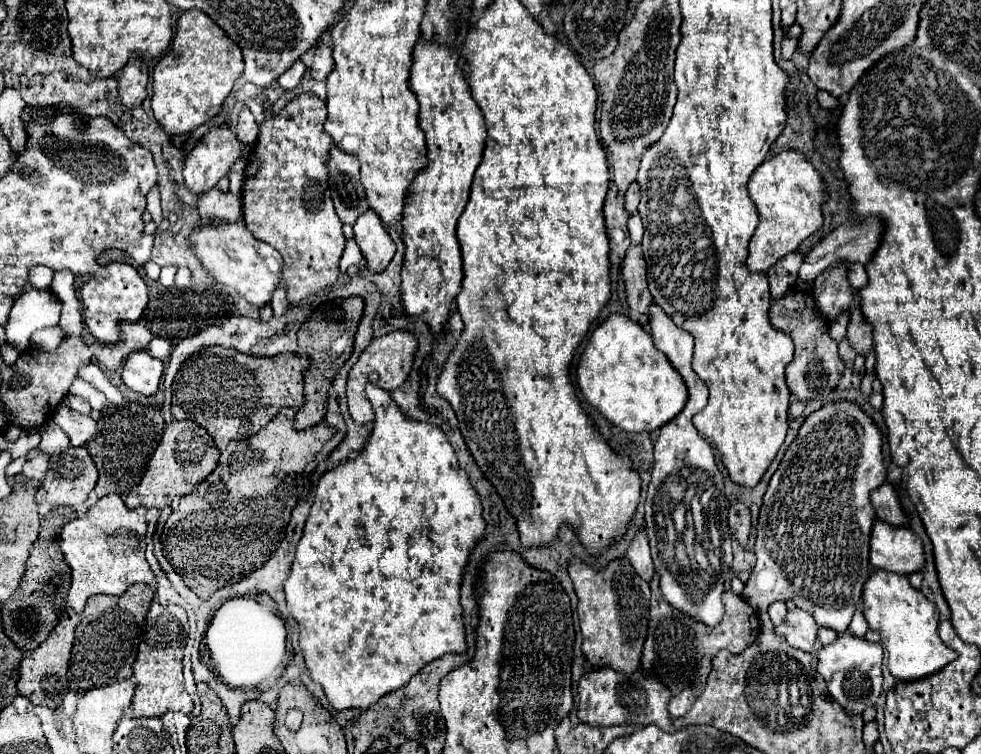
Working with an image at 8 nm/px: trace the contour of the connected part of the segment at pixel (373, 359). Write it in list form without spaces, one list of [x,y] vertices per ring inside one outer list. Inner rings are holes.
[[[391,331],[383,337],[375,337],[371,341],[371,347],[367,347],[363,351],[363,355],[359,357],[359,361],[353,365],[349,379],[347,379],[347,399],[349,399],[349,413],[355,419],[357,425],[367,425],[375,421],[375,413],[373,407],[365,395],[365,385],[373,383],[385,391],[395,391],[397,387],[401,387],[405,383],[405,379],[409,377],[411,365],[413,365],[413,357],[417,351],[417,339],[407,333],[407,331]]]

